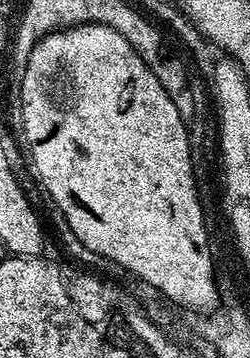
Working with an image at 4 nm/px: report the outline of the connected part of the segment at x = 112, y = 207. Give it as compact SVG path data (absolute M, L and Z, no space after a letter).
M76 25L72 28L63 28L57 32L49 33L48 36L42 38L39 42L36 43L36 46L33 49L33 54L30 55L29 65L26 67L25 77L21 85L21 101L18 108L18 114L20 114L20 125L24 128L24 139L22 137L23 144L26 146L28 144L28 149L32 152L32 161L30 157L30 165L36 168L36 173L40 176L40 181L44 184L44 189L46 192L52 196L52 201L57 210L59 210L66 219L66 223L69 224L70 230L74 231L74 234L90 249L92 252L96 252L98 256L106 257L109 261L114 263L121 264L124 268L125 274L131 275L133 273L136 277L141 277L146 284L149 285L152 289L157 289L164 297L169 297L176 305L181 305L184 311L197 310L197 311L210 311L206 309L212 309L216 305L216 300L219 299L221 290L218 288L217 282L217 267L214 264L213 256L213 246L208 241L208 232L210 232L210 226L206 220L206 217L202 213L202 207L199 205L199 191L196 188L196 177L193 173L194 163L192 163L192 145L188 142L188 129L189 126L182 119L182 115L179 114L179 109L174 105L170 95L166 93L166 88L163 87L162 83L158 81L158 77L142 61L141 56L138 55L138 52L134 51L130 43L126 41L118 33L118 31L112 29L110 26L102 25Z

